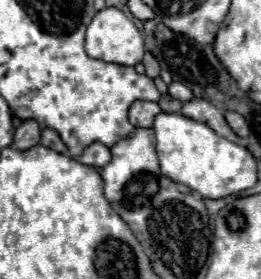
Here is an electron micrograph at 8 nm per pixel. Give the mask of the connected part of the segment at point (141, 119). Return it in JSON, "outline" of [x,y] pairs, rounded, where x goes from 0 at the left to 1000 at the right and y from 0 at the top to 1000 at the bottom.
{"outline":[[[521,362],[506,384],[498,384],[498,441],[521,448],[521,455],[582,455],[582,434],[590,419],[613,405],[613,384],[605,369],[582,369],[582,362]]]}

